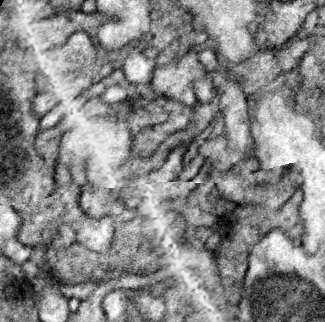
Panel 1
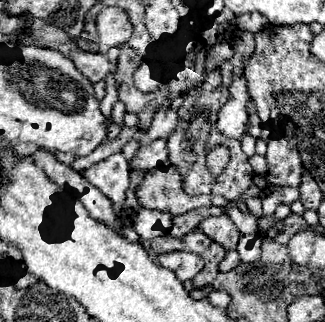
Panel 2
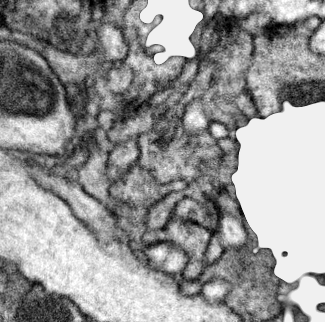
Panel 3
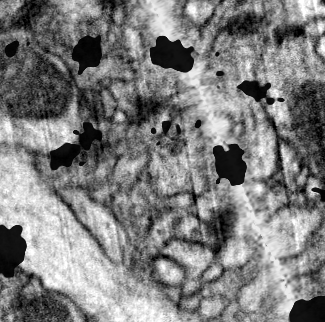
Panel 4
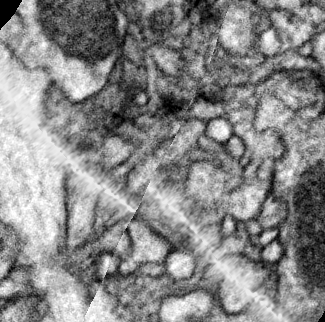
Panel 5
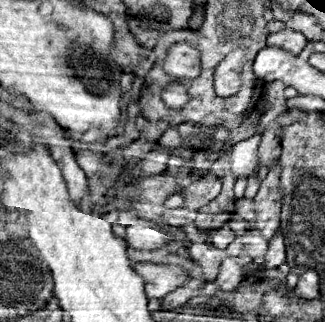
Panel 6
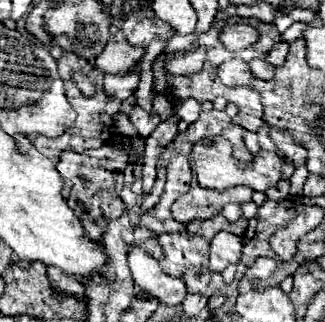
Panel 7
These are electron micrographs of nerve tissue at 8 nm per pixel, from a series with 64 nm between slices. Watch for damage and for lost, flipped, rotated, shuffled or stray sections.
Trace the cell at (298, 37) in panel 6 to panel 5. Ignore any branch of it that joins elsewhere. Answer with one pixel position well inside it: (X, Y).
(295, 30)

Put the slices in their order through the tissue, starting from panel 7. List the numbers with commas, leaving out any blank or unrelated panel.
7, 1, 5, 4, 3, 2, 6

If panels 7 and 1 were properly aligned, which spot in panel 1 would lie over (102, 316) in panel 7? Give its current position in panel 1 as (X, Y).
(287, 77)

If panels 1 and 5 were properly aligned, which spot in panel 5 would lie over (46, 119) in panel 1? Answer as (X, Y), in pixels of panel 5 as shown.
(272, 235)

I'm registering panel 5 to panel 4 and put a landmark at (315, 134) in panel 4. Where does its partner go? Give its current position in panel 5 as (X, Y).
(302, 209)

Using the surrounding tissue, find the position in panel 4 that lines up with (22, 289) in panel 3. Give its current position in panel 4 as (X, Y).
(19, 281)

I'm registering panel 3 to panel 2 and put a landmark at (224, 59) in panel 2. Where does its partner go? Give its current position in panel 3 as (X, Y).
(219, 66)

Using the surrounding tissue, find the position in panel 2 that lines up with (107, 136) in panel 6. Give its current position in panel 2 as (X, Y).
(102, 143)

